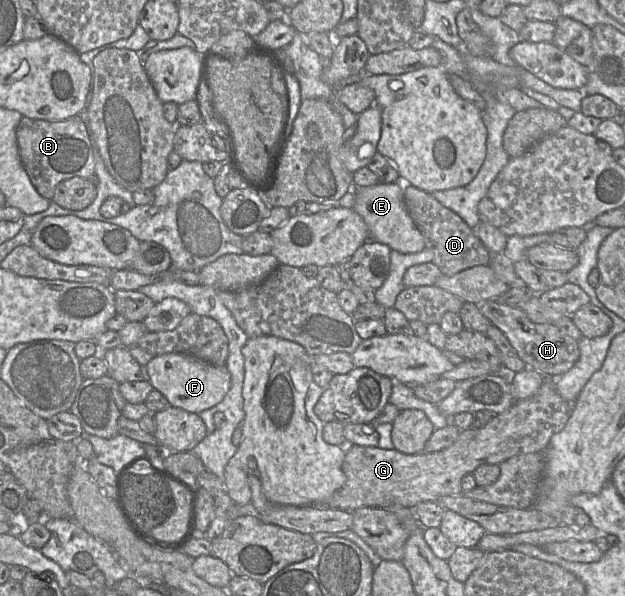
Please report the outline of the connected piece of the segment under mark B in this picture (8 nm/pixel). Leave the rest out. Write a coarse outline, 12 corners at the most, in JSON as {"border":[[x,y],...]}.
{"border":[[79,115],[23,116],[21,162],[51,200],[72,177],[92,178],[93,144]]}

